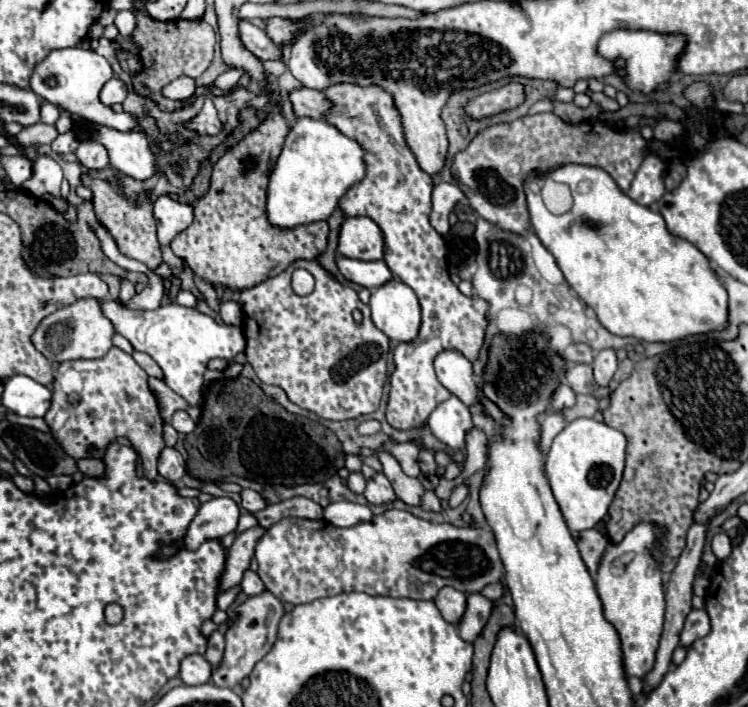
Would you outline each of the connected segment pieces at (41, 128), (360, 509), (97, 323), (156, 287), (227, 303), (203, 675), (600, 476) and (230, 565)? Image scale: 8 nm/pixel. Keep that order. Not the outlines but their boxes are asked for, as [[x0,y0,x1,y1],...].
[[14,124,58,148],[324,502,374,528],[32,298,114,364],[116,274,164,310],[220,300,244,326],[180,654,212,686],[546,418,626,532],[220,526,264,592]]

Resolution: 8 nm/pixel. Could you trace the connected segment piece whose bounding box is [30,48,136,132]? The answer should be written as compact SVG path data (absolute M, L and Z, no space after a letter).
M64 48L64 50L52 50L52 54L42 60L30 78L30 88L44 100L68 110L70 114L80 114L88 122L106 124L110 128L130 132L136 124L136 118L126 112L112 112L112 108L106 108L100 104L98 94L102 86L112 78L112 68L104 56L98 56L94 50L84 48Z

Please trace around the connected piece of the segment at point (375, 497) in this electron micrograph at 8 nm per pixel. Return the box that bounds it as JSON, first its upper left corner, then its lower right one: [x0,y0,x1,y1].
[364,472,396,506]

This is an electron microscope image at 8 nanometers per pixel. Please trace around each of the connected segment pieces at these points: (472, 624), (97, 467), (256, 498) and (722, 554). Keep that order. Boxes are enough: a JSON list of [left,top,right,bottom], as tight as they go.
[[458,594,492,642],[78,458,104,478],[240,488,266,512],[710,532,732,560]]

